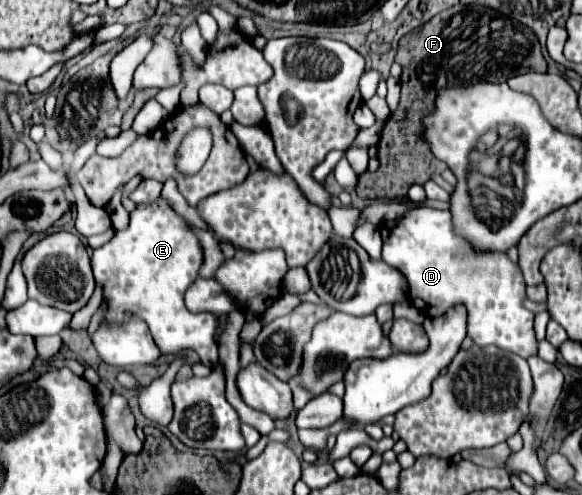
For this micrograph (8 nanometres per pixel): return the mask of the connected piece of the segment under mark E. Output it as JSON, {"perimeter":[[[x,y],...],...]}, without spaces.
{"perimeter":[[[167,201],[139,205],[131,213],[129,227],[117,231],[109,243],[93,251],[93,275],[95,281],[103,285],[105,299],[109,301],[109,311],[103,321],[121,321],[125,311],[129,311],[149,325],[151,337],[161,353],[195,349],[201,363],[213,367],[219,361],[217,319],[213,313],[193,315],[183,303],[187,287],[199,277],[201,263],[203,251],[197,237],[189,231],[189,223],[179,217]]]}

